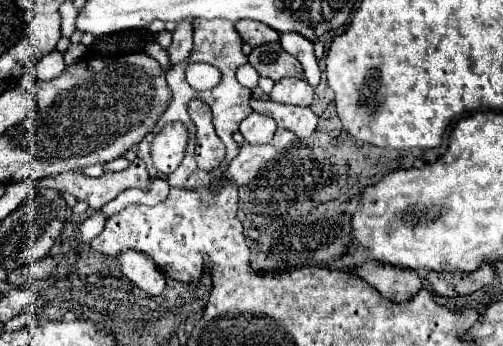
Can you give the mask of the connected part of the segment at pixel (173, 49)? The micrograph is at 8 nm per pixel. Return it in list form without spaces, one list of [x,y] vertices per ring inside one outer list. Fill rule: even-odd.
[[[182,21],[172,31],[172,43],[166,49],[166,53],[170,57],[170,63],[176,65],[180,61],[186,61],[190,51],[192,51],[192,23],[190,21]]]

